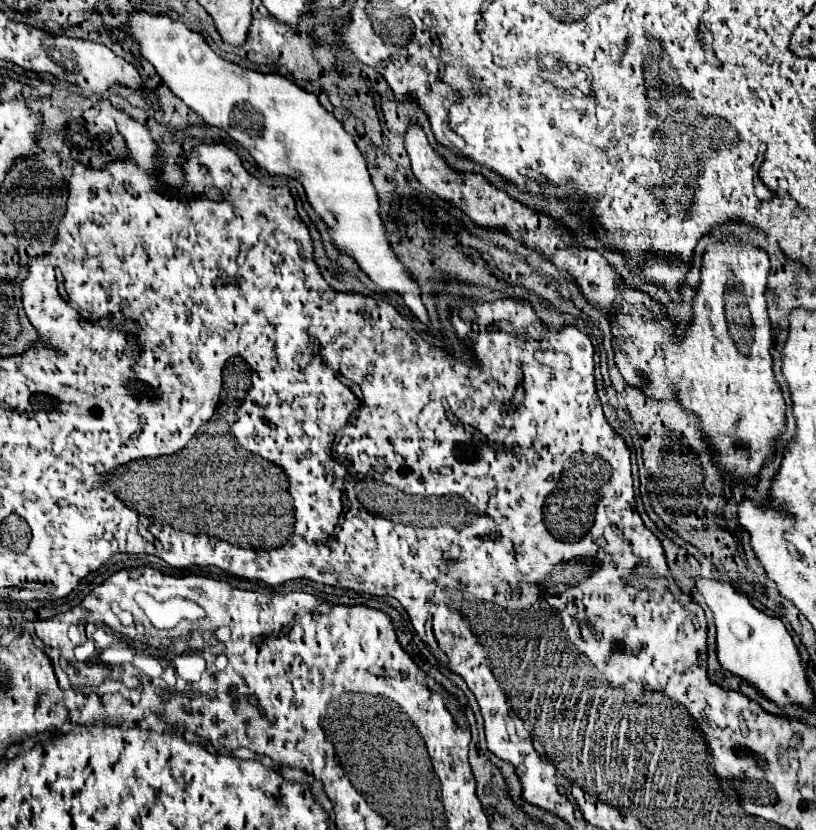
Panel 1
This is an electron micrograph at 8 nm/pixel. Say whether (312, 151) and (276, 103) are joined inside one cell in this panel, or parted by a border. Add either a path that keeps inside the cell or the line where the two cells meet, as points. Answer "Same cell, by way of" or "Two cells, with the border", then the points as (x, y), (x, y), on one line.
Same cell, by way of (295, 128)

